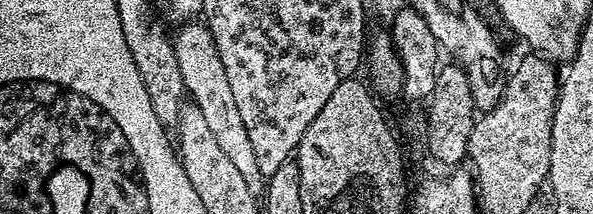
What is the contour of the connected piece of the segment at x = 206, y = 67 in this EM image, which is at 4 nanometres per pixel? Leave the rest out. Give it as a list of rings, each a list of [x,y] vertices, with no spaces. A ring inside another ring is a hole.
[[[204,23],[186,25],[178,34],[173,34],[172,44],[180,63],[183,90],[188,94],[189,100],[200,107],[200,115],[204,115],[208,128],[212,130],[212,136],[218,141],[224,155],[228,155],[229,161],[240,171],[244,183],[248,183],[248,191],[252,191],[254,198],[261,198],[264,193],[264,178],[260,163],[256,163],[256,154],[252,151],[248,131],[244,131],[240,110],[236,108],[236,98],[228,84],[224,63],[220,63],[220,51],[216,51],[210,28]]]

